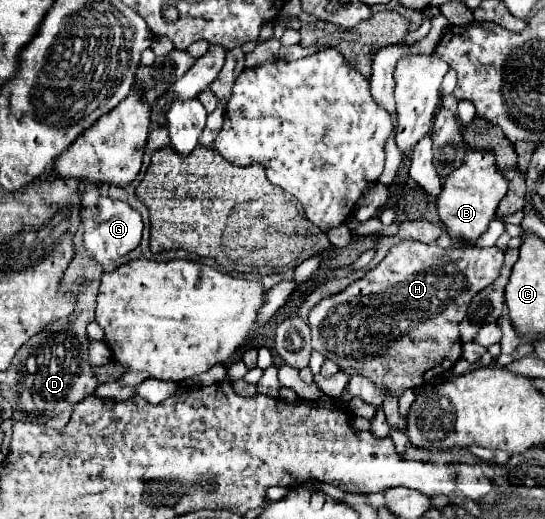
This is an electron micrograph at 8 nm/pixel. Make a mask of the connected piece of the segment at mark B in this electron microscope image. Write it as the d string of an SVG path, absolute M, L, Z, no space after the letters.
M469 151L461 167L445 179L443 191L437 199L437 211L447 227L447 233L455 239L465 239L465 241L473 241L481 237L487 231L491 219L495 217L497 205L507 191L509 191L509 183L501 175L501 171L497 171L497 163L493 155L483 151Z

